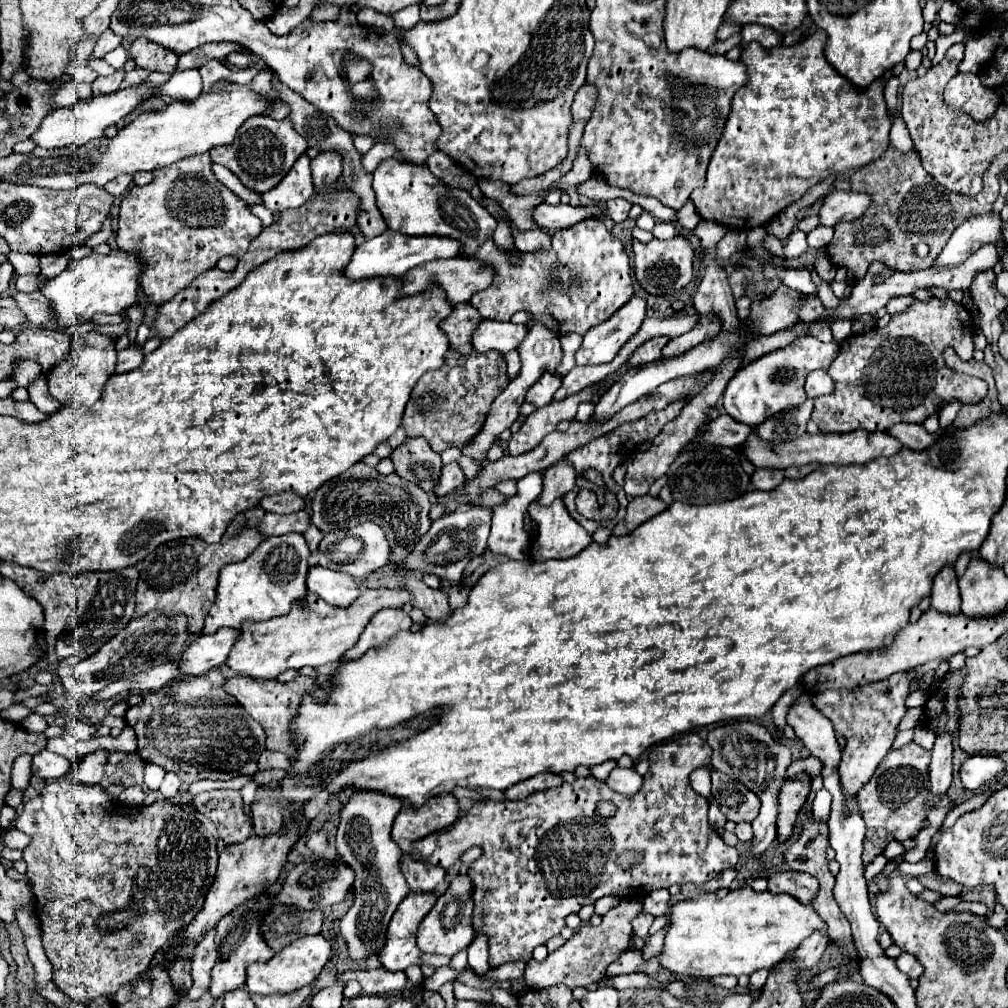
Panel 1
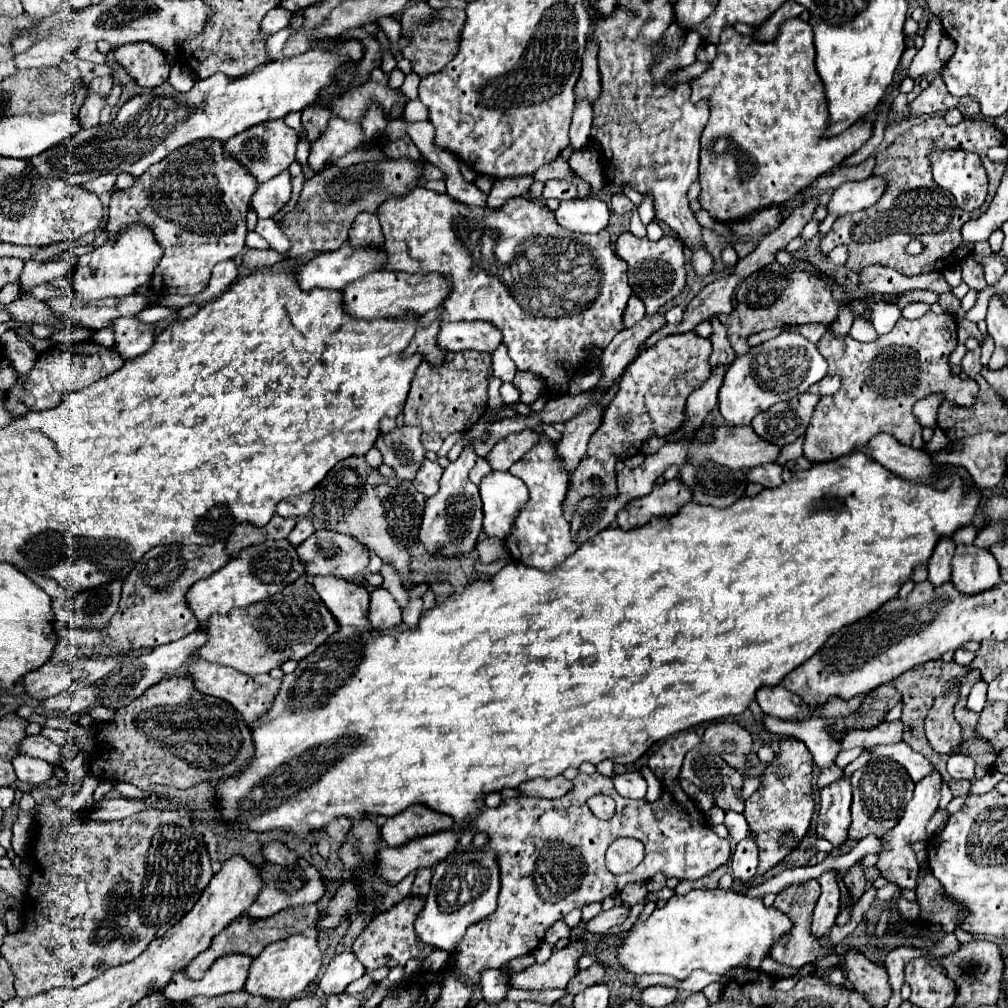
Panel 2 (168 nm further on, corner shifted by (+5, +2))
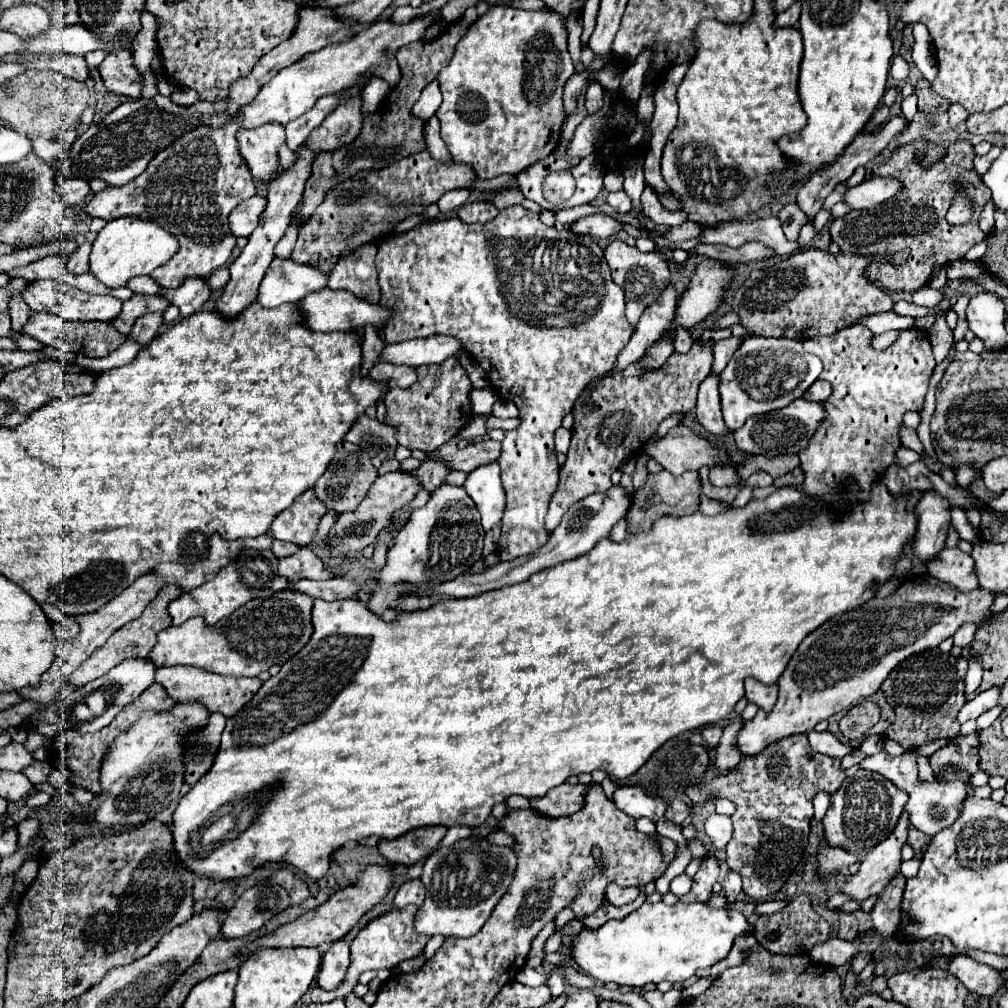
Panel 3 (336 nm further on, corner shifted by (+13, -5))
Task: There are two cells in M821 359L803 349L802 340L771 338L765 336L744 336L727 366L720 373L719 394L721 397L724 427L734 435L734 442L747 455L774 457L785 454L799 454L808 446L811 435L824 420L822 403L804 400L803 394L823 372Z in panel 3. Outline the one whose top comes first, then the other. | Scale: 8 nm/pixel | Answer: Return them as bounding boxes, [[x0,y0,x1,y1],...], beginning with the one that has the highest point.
[[719,336,823,433],[733,397,824,457]]

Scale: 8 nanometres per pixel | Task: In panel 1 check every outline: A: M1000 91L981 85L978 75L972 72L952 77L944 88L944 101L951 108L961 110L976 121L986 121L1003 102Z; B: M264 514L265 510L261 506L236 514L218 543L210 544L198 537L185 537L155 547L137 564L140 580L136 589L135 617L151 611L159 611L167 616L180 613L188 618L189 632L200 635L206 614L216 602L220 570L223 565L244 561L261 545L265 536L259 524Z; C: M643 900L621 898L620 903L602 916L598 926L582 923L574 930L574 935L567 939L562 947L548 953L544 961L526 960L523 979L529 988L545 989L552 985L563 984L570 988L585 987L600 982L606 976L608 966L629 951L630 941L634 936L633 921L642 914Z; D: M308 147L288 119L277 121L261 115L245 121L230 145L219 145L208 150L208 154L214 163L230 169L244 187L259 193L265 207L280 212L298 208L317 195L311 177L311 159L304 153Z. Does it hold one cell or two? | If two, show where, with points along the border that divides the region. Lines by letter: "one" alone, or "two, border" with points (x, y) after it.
A: one
B: one
C: one
D: two, border (304, 153), (273, 188), (270, 188), (261, 195)

